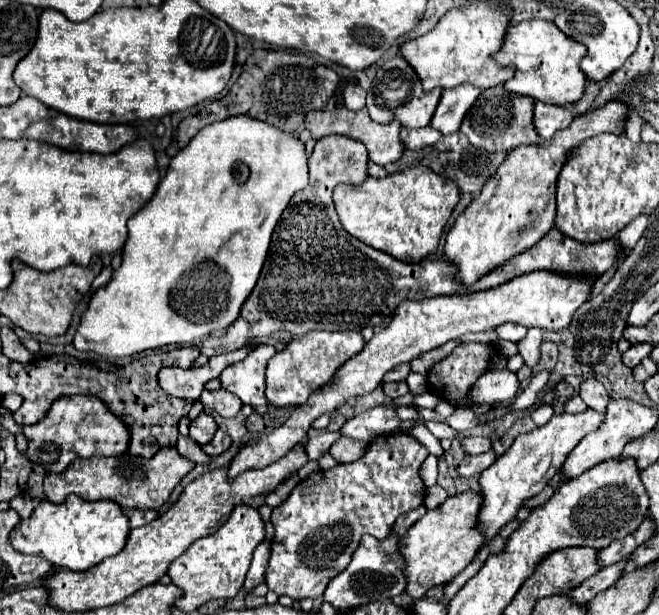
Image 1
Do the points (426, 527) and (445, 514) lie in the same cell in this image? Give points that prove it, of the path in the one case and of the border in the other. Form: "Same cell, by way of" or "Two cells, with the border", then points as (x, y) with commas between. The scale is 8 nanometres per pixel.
Same cell, by way of (439, 527)

